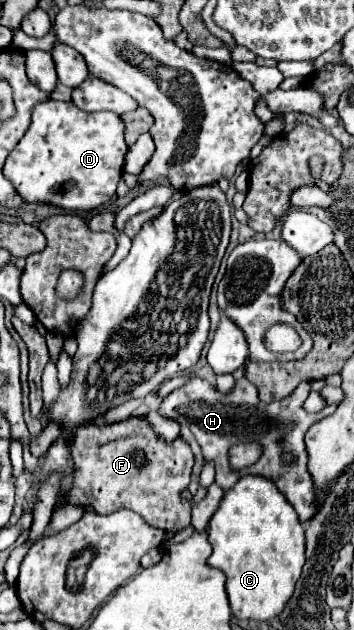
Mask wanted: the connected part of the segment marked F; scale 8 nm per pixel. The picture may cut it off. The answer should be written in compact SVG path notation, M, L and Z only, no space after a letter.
M140 418L106 426L86 424L76 430L70 456L74 472L66 492L68 504L88 506L96 514L112 514L128 508L166 532L180 532L190 524L190 504L182 500L180 492L190 484L194 456L182 438L164 444L152 426Z

